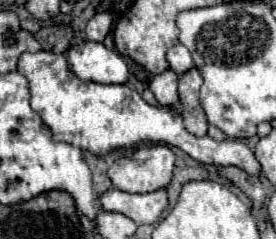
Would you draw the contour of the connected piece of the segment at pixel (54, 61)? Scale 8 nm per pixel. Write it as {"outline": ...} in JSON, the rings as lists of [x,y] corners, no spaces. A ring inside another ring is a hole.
{"outline":[[[50,51],[24,53],[20,55],[18,71],[30,83],[32,109],[50,127],[54,139],[72,143],[98,155],[104,155],[112,149],[136,145],[140,141],[160,141],[180,147],[200,163],[234,165],[238,169],[244,169],[248,175],[260,175],[260,163],[256,161],[254,151],[244,141],[214,141],[210,135],[196,137],[186,131],[182,117],[174,117],[172,113],[168,113],[166,107],[148,105],[136,91],[126,85],[100,85],[78,79],[70,71],[64,55],[56,55]]]}

